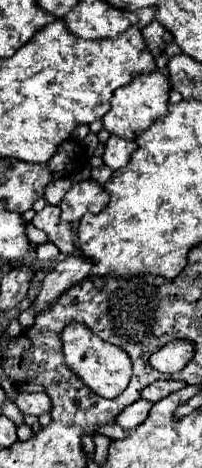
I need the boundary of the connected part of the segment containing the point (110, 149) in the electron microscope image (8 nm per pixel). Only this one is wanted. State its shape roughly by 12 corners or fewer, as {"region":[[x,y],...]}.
{"region":[[110,136],[104,150],[104,166],[124,168],[136,142]]}

